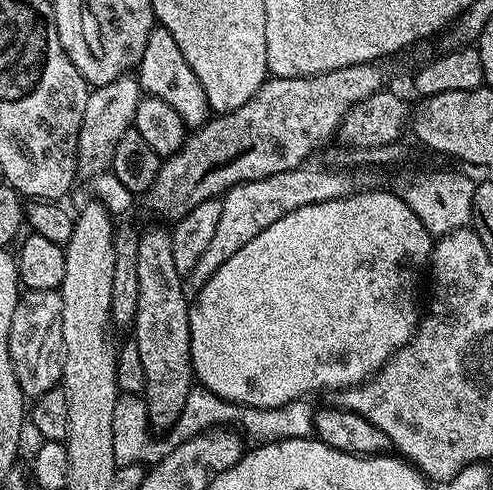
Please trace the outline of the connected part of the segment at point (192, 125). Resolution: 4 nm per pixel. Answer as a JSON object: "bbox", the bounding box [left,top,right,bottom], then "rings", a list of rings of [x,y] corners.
{"bbox":[137,27,212,131],"rings":[[[162,27],[151,30],[149,43],[145,43],[145,51],[137,66],[139,88],[146,96],[165,99],[177,115],[186,123],[188,130],[194,131],[206,125],[212,116],[209,99],[205,99],[205,87],[201,87],[201,79],[193,75],[193,67],[185,63],[185,55],[181,55],[181,47],[173,40],[173,35]]]}

